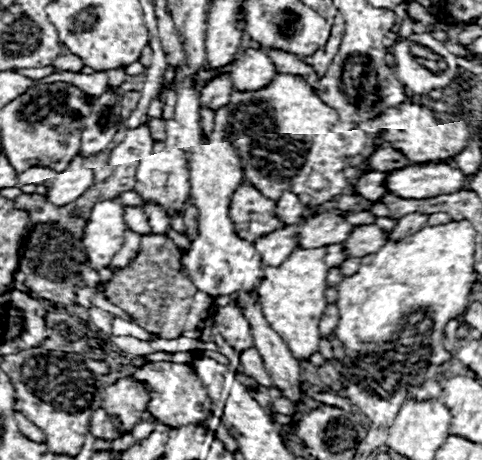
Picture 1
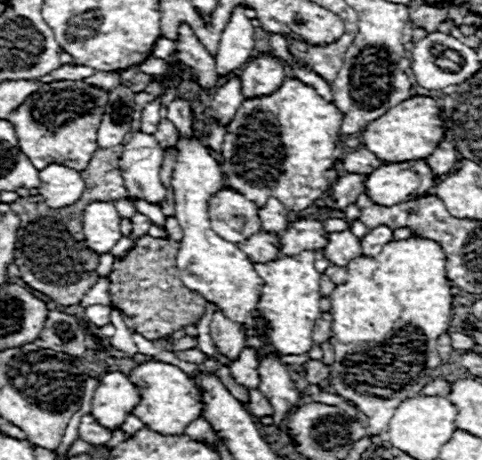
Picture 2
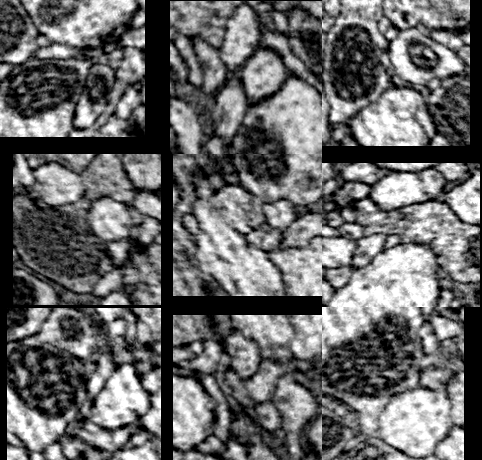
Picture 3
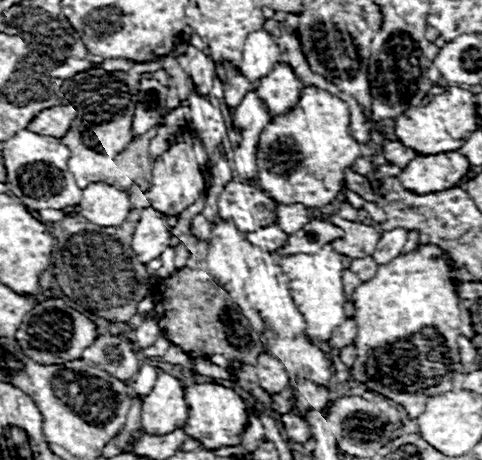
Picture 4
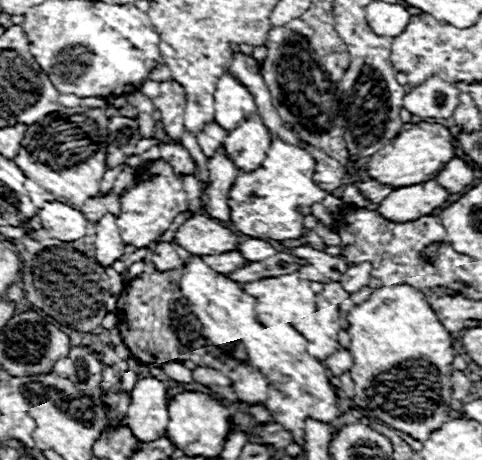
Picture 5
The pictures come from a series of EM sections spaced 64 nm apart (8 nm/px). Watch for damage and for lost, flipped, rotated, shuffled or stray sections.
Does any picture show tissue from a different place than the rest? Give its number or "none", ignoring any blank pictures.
none

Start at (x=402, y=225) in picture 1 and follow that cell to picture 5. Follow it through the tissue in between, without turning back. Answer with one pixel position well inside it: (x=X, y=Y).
(x=359, y=275)

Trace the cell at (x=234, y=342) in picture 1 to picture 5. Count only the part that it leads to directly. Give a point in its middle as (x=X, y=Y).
(x=251, y=387)

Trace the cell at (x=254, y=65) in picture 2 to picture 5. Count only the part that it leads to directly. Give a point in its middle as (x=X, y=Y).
(x=247, y=149)

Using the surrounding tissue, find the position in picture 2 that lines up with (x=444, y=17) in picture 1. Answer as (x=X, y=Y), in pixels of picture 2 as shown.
(x=465, y=11)

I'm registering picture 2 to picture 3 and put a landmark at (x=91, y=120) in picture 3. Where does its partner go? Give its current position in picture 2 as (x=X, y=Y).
(x=118, y=136)

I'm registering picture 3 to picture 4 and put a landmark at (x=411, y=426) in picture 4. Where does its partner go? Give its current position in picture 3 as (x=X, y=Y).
(x=373, y=429)

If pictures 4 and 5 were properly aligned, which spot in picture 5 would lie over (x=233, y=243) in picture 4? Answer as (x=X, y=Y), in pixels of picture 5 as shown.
(x=198, y=270)

